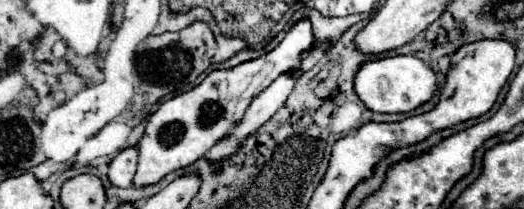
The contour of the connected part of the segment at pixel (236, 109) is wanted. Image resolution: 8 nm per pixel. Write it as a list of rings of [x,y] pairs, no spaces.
[[[304,18],[290,28],[286,38],[272,52],[256,60],[238,64],[230,70],[214,70],[196,88],[160,104],[160,108],[150,116],[146,132],[138,144],[140,160],[134,184],[138,188],[158,184],[164,176],[172,174],[174,170],[186,168],[196,160],[204,158],[204,154],[244,116],[254,96],[258,96],[264,88],[268,88],[278,76],[302,68],[300,56],[302,52],[312,48],[312,42],[314,38],[310,20]]]

